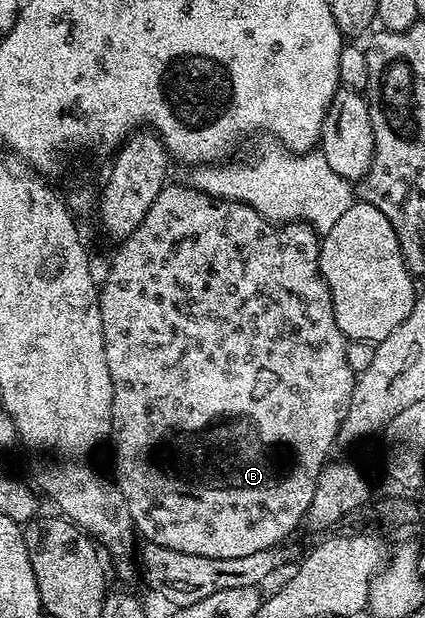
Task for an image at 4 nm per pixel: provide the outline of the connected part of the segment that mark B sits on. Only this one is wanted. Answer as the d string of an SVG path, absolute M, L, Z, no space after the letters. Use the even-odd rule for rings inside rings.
M167 185L167 186L165 186L165 187L163 187L163 188L162 188L162 192L161 192L161 193L160 193L160 194L159 194L159 195L158 195L158 196L157 196L157 197L156 197L156 201L152 201L152 205L151 205L151 206L150 206L150 208L149 208L149 209L148 209L148 213L147 213L147 214L146 214L146 216L145 216L145 217L144 217L144 218L143 218L143 219L142 219L142 220L141 220L141 221L140 221L140 225L139 225L139 226L138 226L138 227L137 227L137 229L135 229L135 231L133 231L133 233L131 233L131 235L128 235L128 236L126 236L126 238L125 238L125 239L123 239L123 240L121 240L121 242L119 242L119 243L118 243L118 244L117 244L117 247L118 247L118 252L116 252L116 253L115 253L115 255L114 255L114 260L112 260L112 261L111 261L111 263L110 263L110 268L108 268L108 269L107 269L107 271L106 271L106 280L104 280L104 281L103 281L103 280L101 280L101 283L100 283L100 290L99 290L99 292L98 292L98 309L99 309L99 311L100 311L100 321L101 321L101 322L102 322L102 337L103 337L103 339L104 339L104 349L105 349L105 350L106 350L106 360L107 360L107 361L108 361L108 373L109 373L109 374L110 374L110 376L111 376L111 377L112 377L112 409L111 409L111 410L110 410L110 435L111 435L111 436L112 436L112 440L113 440L113 439L114 439L114 475L113 475L113 474L112 474L112 482L113 482L113 484L114 484L114 486L115 486L115 487L117 487L117 488L118 488L118 491L119 491L119 493L120 493L120 494L122 494L122 496L123 496L123 497L124 497L124 501L125 501L125 502L126 502L126 504L127 504L127 505L128 505L128 513L129 513L129 514L130 514L130 519L131 519L131 520L132 520L132 522L133 522L133 523L134 523L134 526L135 526L135 528L136 528L136 531L137 531L137 534L138 534L138 535L139 535L139 536L141 536L141 538L142 538L142 539L143 539L143 540L146 540L146 541L149 541L149 542L152 542L152 543L160 543L160 544L165 544L165 545L166 545L166 547L167 547L167 548L168 548L168 549L174 549L174 550L180 550L180 551L181 551L181 553L190 553L190 554L199 554L199 555L201 555L201 557L216 557L216 558L234 558L234 557L245 557L245 556L247 556L247 555L249 555L249 554L250 554L250 553L255 553L255 552L259 552L259 551L260 551L260 549L268 549L268 547L269 547L269 546L276 546L276 545L278 545L278 544L285 544L285 543L286 543L286 542L287 542L287 540L289 540L289 539L290 539L290 538L288 538L288 537L289 537L289 535L290 535L290 534L292 534L292 533L293 533L293 531L294 531L294 530L296 530L296 529L297 529L297 527L298 527L298 526L300 526L300 525L301 525L301 526L303 526L303 523L304 523L304 520L305 520L305 518L306 518L306 515L307 515L307 513L309 513L309 512L310 512L310 506L311 506L311 505L312 505L312 497L313 497L313 496L314 496L314 480L315 480L315 479L314 479L314 478L312 478L312 473L300 473L300 475L296 475L296 477L290 477L290 481L288 481L288 475L286 475L286 473L276 473L276 467L274 467L274 465L276 465L276 463L274 463L274 455L278 455L278 453L276 453L276 445L278 445L278 441L284 441L284 443L288 443L288 441L294 441L294 439L298 439L298 437L300 437L300 435L308 435L308 439L314 439L314 447L316 447L316 455L319 455L319 456L320 456L320 457L321 457L321 458L323 458L323 459L324 459L324 458L325 458L325 457L326 457L326 456L327 456L327 453L328 453L328 452L329 452L329 451L330 451L330 450L331 450L331 448L333 448L333 447L334 447L334 446L335 446L335 443L336 443L336 440L335 440L335 439L328 439L328 419L326 419L326 403L324 403L324 401L326 401L326 399L328 399L328 347L340 347L340 341L348 341L348 340L347 340L347 338L346 338L346 334L345 334L345 333L343 333L343 332L342 332L342 330L341 330L341 329L340 329L340 325L336 325L336 313L335 313L335 312L334 312L334 310L333 310L333 309L332 309L332 297L331 297L331 296L330 296L330 290L329 290L329 289L328 289L328 285L327 285L327 284L326 284L326 282L325 282L325 281L324 281L324 277L323 277L323 276L322 276L322 274L321 274L321 273L320 273L320 265L319 265L319 264L318 264L318 248L319 248L319 246L320 246L320 235L319 235L319 232L317 232L317 231L315 231L315 230L314 230L314 228L313 228L313 227L311 227L311 226L310 226L310 224L309 224L309 223L304 223L304 222L301 222L301 221L282 221L282 222L279 222L279 223L277 223L277 222L274 222L274 221L271 221L271 220L269 220L269 219L267 219L267 218L266 218L266 216L264 216L264 215L261 215L261 214L260 214L260 213L259 213L259 211L258 211L258 210L257 210L257 209L255 209L255 208L254 208L254 207L250 207L250 206L249 206L249 205L247 205L247 203L240 203L240 202L237 202L237 201L235 201L235 200L232 200L232 199L219 199L219 198L217 198L217 197L215 197L215 196L213 196L213 195L207 195L207 194L206 194L206 192L205 192L205 191L200 191L200 190L198 190L198 188L197 188L197 187L195 187L195 186L193 186L193 185L187 185L187 187L173 187L173 185Z

